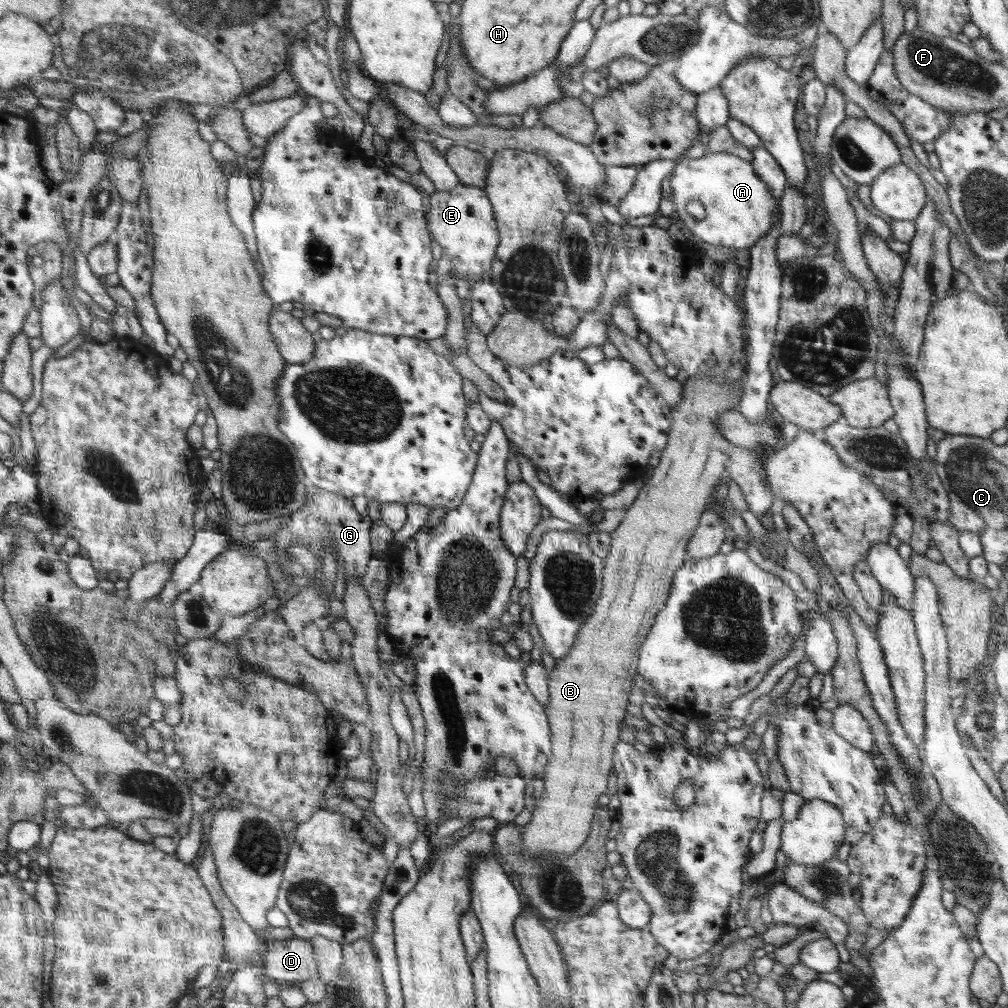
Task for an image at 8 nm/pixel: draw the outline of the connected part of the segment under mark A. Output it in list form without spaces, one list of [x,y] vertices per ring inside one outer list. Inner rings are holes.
[[[707,151],[701,158],[683,159],[678,161],[676,168],[674,168],[670,176],[670,188],[672,190],[672,202],[676,205],[676,213],[674,216],[680,218],[683,222],[683,226],[686,226],[692,234],[710,244],[721,244],[722,246],[746,251],[749,247],[753,247],[758,240],[768,235],[769,232],[773,230],[774,226],[779,226],[781,224],[781,203],[773,196],[773,191],[769,187],[769,184],[761,179],[761,175],[756,171],[756,166],[752,162],[746,161],[728,152],[722,151],[719,153],[712,153]]]

